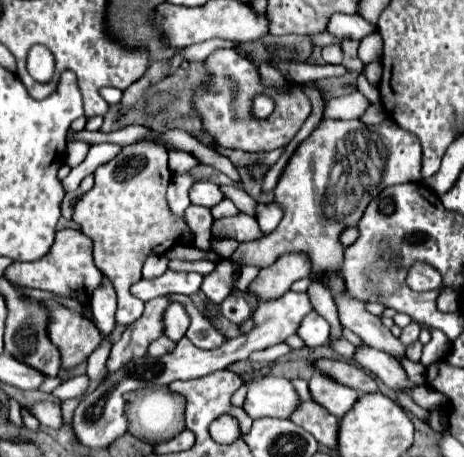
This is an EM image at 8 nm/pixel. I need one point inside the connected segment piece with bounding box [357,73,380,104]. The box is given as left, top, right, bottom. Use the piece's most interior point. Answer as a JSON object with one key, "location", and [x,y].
{"location":[371,92]}

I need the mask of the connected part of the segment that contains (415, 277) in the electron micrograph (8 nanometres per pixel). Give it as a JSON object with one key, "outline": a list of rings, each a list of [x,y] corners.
{"outline":[[[414,262],[410,266],[406,282],[414,290],[434,290],[442,284],[440,274],[434,268],[430,268],[428,264],[422,264],[422,262]]]}

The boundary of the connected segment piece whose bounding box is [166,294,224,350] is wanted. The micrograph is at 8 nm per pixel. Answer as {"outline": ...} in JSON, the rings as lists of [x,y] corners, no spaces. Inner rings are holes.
{"outline":[[[166,294],[166,296],[172,302],[180,302],[186,308],[186,312],[190,316],[190,328],[186,330],[186,338],[194,346],[198,346],[202,350],[212,350],[212,348],[218,348],[220,344],[224,344],[224,336],[214,326],[210,326],[210,320],[194,306],[194,302],[188,296],[184,296],[184,294]]]}

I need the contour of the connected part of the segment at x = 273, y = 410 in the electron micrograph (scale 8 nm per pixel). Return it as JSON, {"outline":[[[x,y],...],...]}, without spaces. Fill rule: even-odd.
{"outline":[[[264,376],[248,384],[244,410],[250,418],[290,418],[300,406],[300,396],[288,378]]]}

